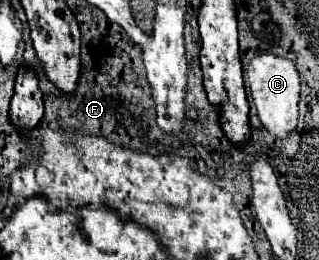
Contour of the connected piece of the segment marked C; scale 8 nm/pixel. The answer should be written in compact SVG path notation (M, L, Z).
M259 54L251 60L247 68L247 82L261 124L281 140L291 136L297 130L297 102L299 102L299 72L295 64L281 56Z

